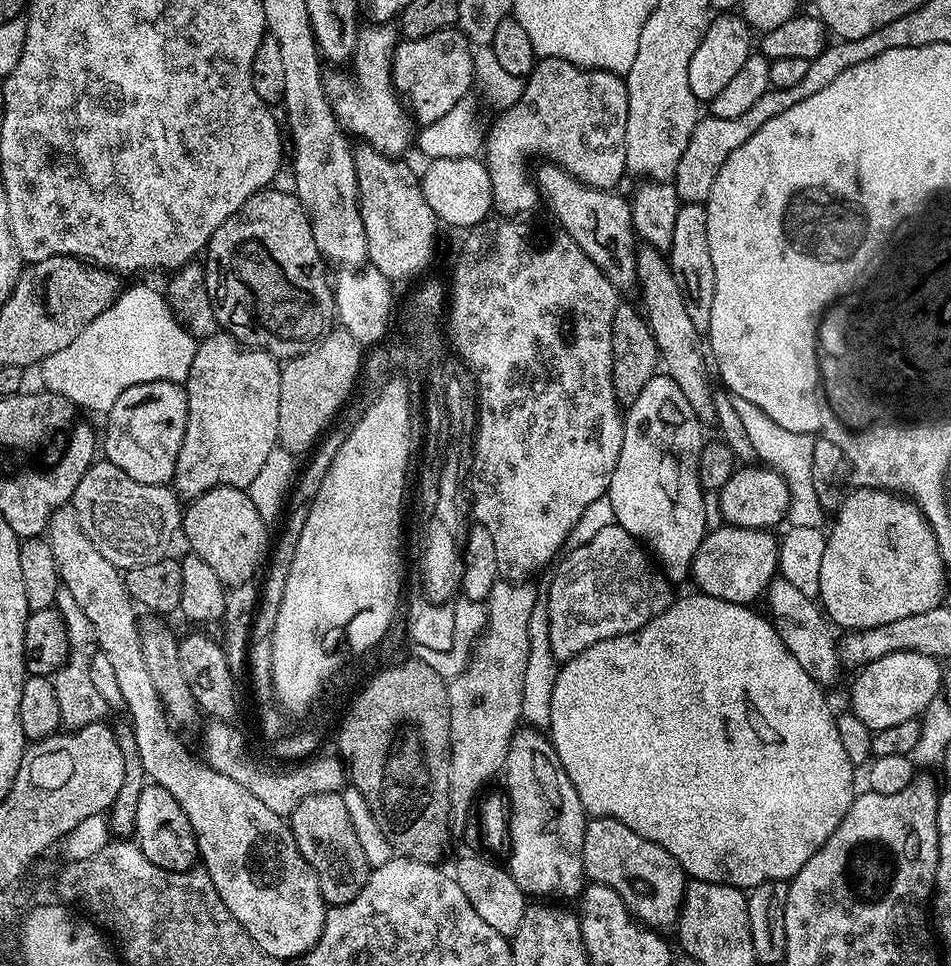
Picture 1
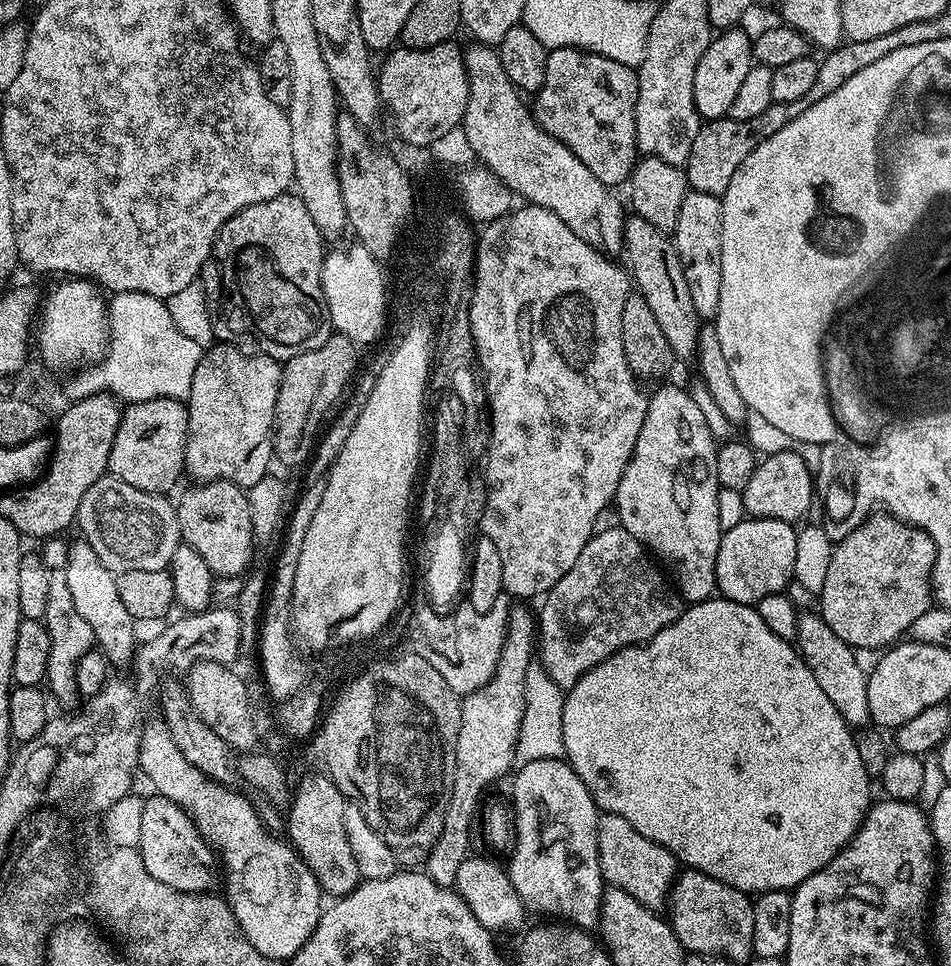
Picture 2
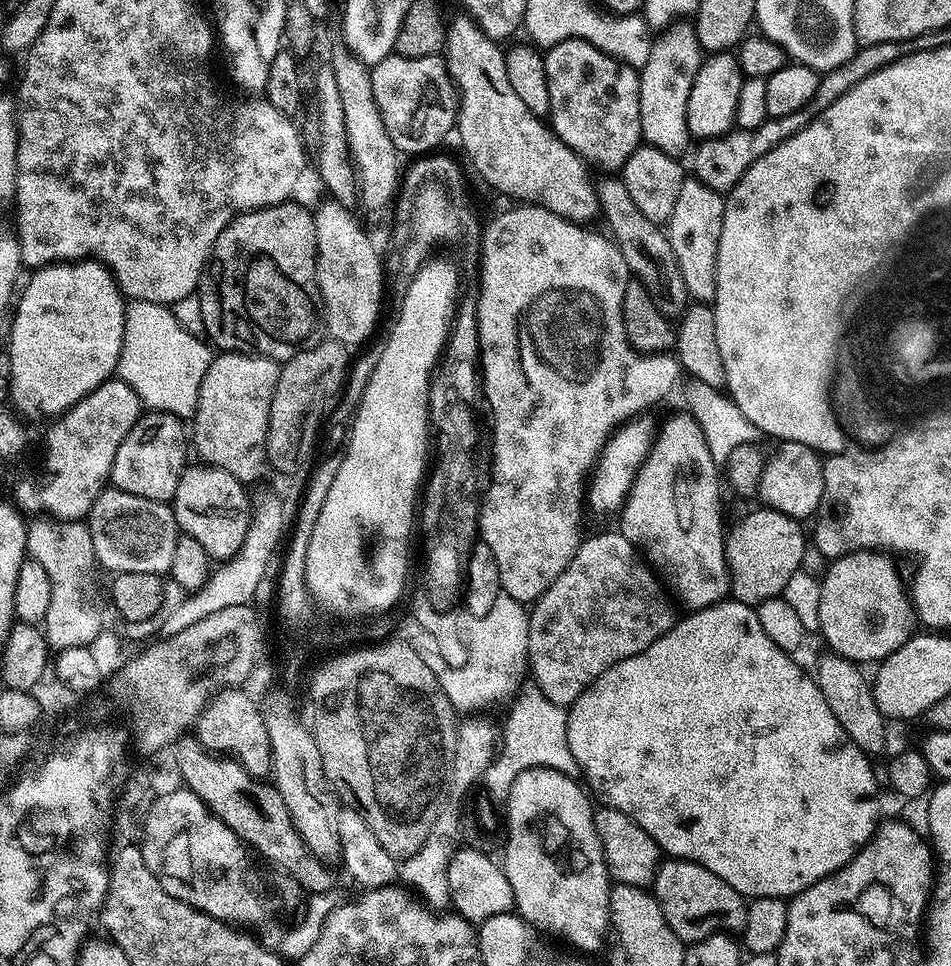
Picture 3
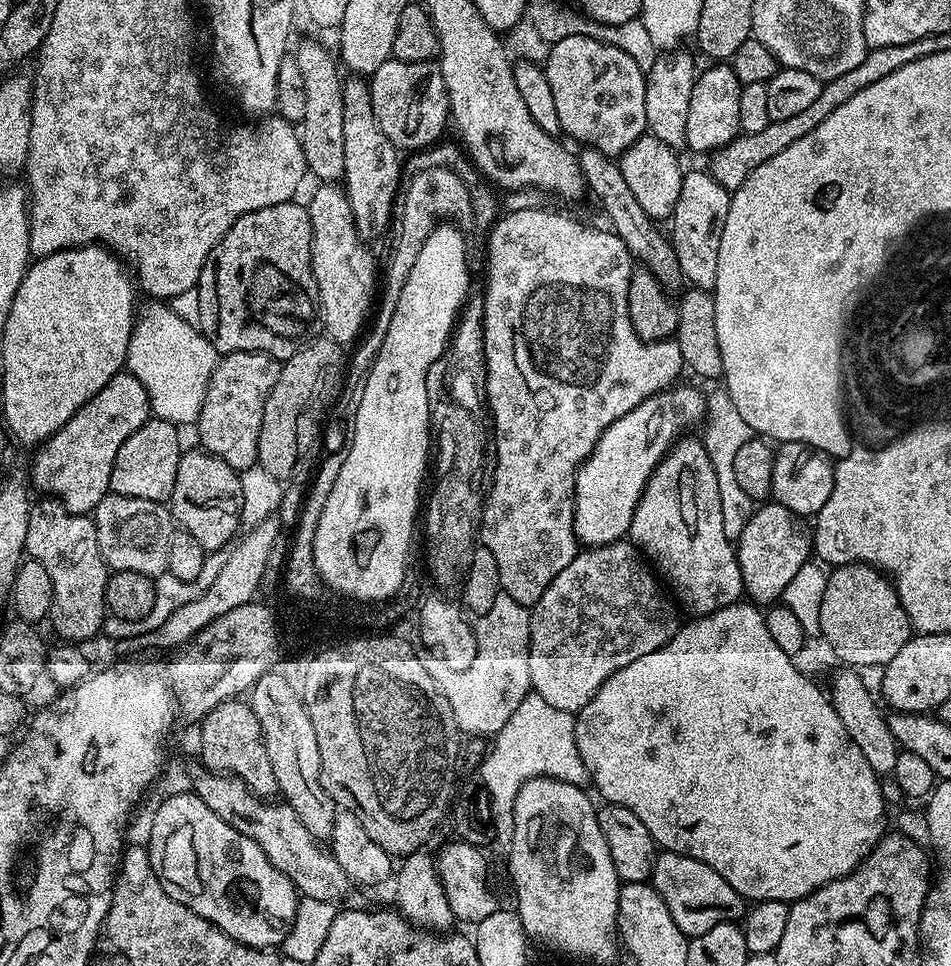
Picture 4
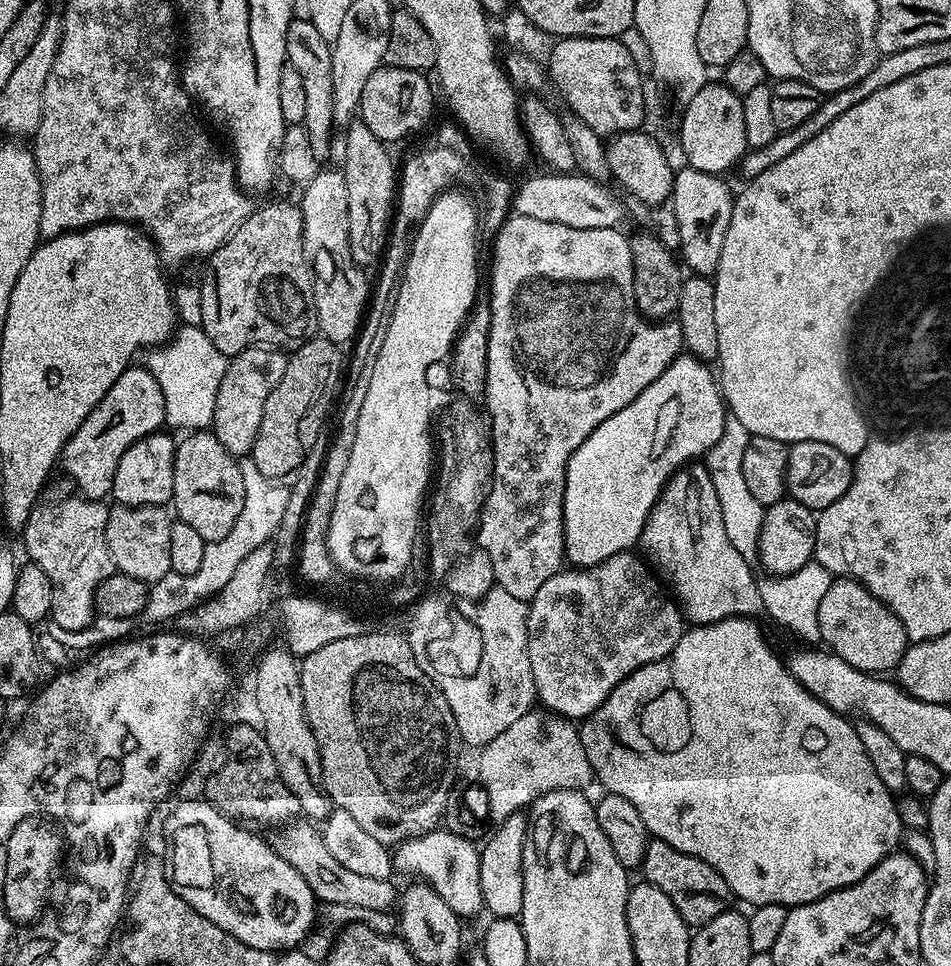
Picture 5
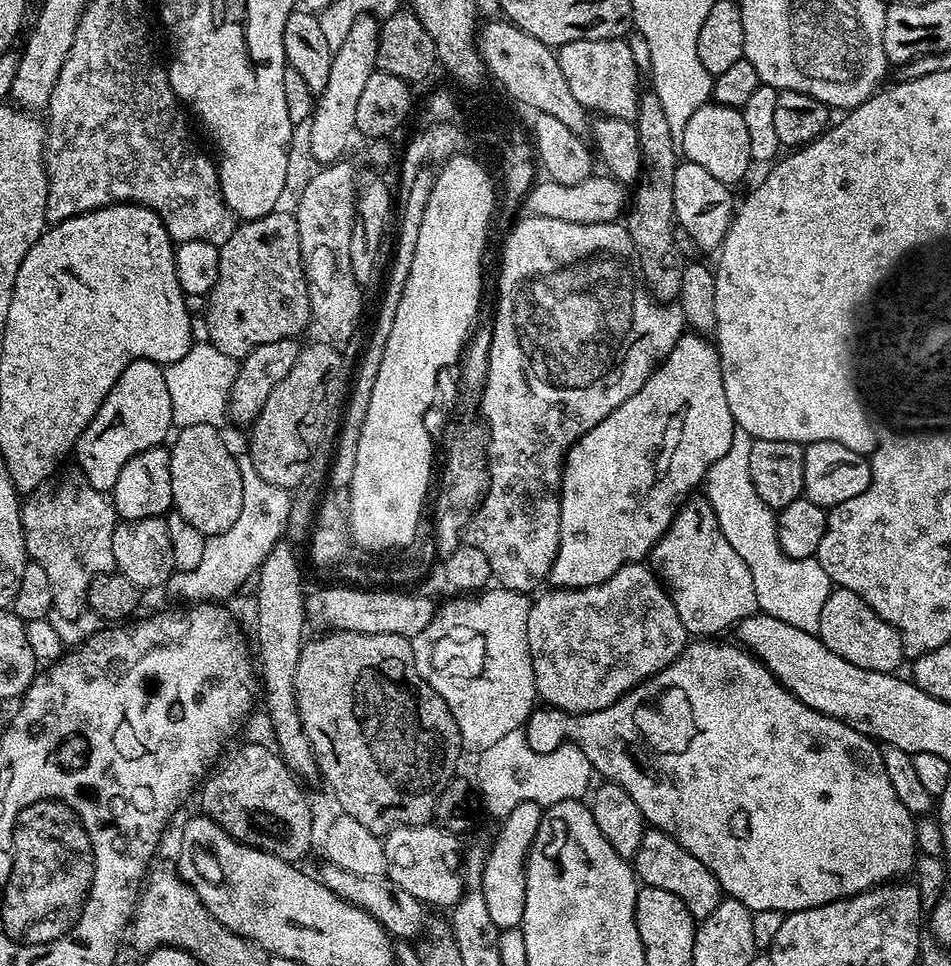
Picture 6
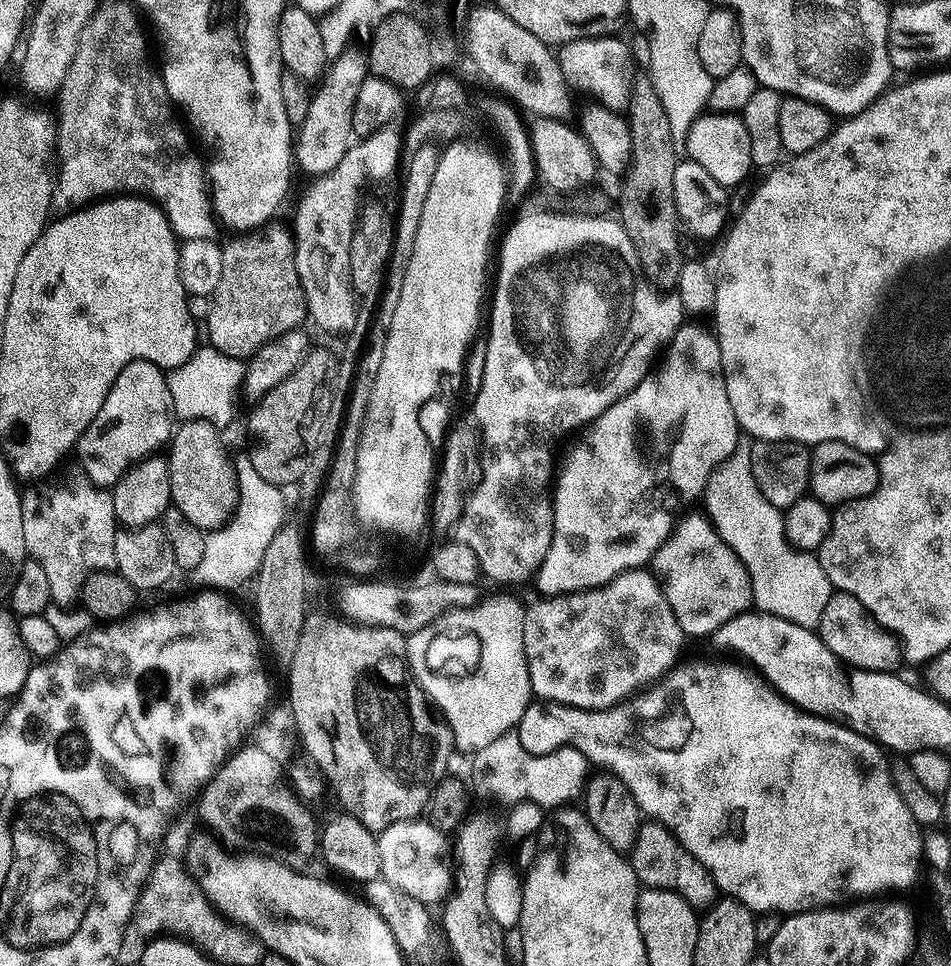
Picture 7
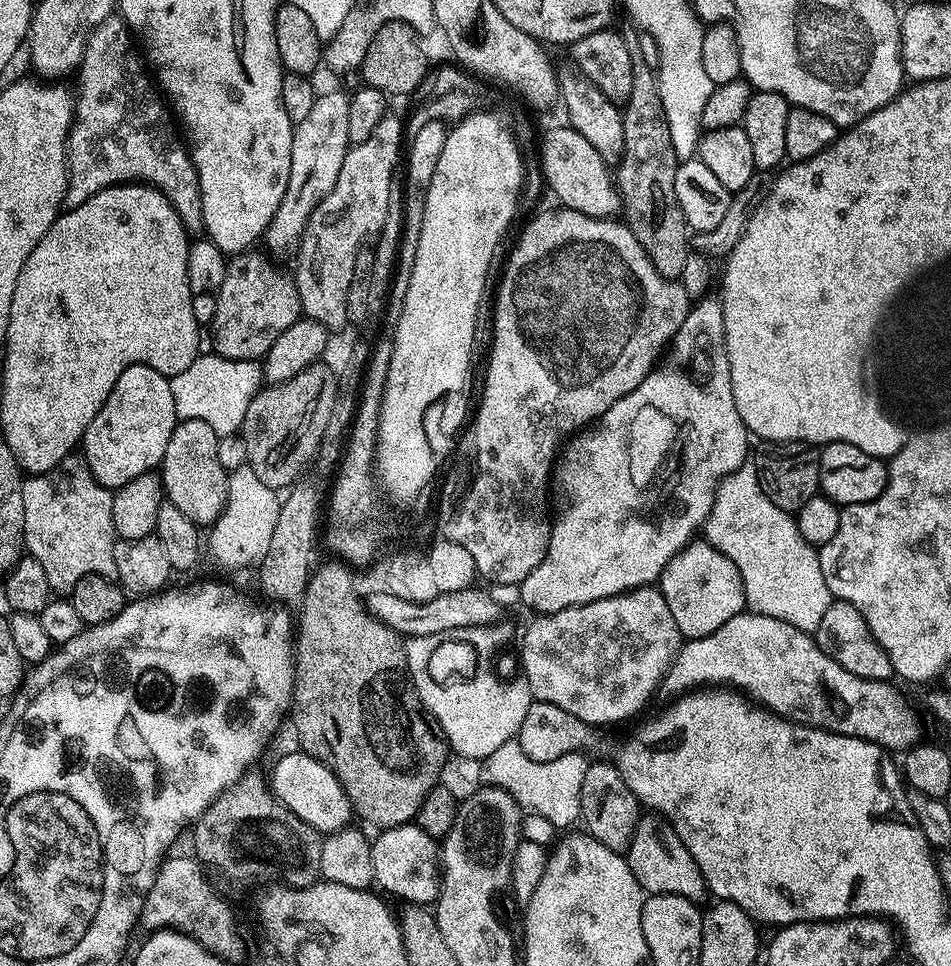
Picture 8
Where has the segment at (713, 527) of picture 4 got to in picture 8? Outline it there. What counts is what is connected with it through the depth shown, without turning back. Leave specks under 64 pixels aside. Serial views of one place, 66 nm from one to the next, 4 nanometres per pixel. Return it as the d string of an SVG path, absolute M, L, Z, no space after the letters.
M703 538L693 539L668 563L660 575L658 587L666 598L666 606L670 606L670 614L674 614L674 622L678 622L681 637L688 640L714 634L718 626L730 622L730 618L746 608L738 568Z

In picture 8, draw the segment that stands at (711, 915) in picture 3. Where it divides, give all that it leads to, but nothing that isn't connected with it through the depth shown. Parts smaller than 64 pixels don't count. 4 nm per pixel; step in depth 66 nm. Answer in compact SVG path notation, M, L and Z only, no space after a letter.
M660 814L641 815L626 859L645 893L674 894L693 902L700 902L703 896L709 895L708 884L702 878L702 870L698 870L698 862L694 862L690 850L686 850L672 823Z

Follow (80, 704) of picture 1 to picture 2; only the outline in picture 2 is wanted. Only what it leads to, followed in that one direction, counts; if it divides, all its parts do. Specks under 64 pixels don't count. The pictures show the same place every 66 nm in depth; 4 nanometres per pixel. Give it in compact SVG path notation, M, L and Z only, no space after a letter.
M53 578L50 582L50 602L46 602L46 614L42 623L44 629L50 634L51 644L46 677L47 691L53 701L56 699L64 707L61 709L75 709L82 700L80 686L76 681L76 663L87 652L93 651L97 647L97 643L94 630L90 630L90 622L86 622L86 618L82 618L82 614L78 614L78 610L74 608L74 598L70 598L70 586L63 578Z

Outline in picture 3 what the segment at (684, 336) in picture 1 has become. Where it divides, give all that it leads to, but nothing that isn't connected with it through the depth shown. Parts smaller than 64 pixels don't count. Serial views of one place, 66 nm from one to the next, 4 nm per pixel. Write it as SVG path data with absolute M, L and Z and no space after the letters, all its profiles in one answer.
M612 174L600 179L604 180L597 179L595 185L602 216L603 219L608 219L607 231L618 246L622 258L626 258L629 273L640 280L664 316L682 317L689 306L690 297L686 282L682 282L682 270L678 270L678 258L674 258L674 250L670 250L667 231L661 225L650 222L650 218L646 218L646 214L638 210L638 205L634 198L630 198L630 190L626 190L623 179Z

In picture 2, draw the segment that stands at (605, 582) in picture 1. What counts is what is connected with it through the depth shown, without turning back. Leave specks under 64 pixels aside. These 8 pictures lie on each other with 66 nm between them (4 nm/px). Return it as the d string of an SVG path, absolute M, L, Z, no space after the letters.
M619 526L614 528L606 528L597 531L589 540L588 545L582 550L582 554L578 554L578 562L574 562L574 566L570 566L570 570L566 570L566 574L562 574L559 582L543 597L540 612L538 611L538 660L543 664L545 670L550 674L550 678L554 678L554 682L562 690L573 688L576 680L582 674L589 672L594 666L598 666L606 658L610 658L615 652L622 651L623 648L644 644L650 638L654 638L654 634L658 634L666 626L670 626L679 618L682 611L682 600L678 595L675 587L666 579L665 573L655 568L653 557L649 555L643 544L640 544L630 533Z

